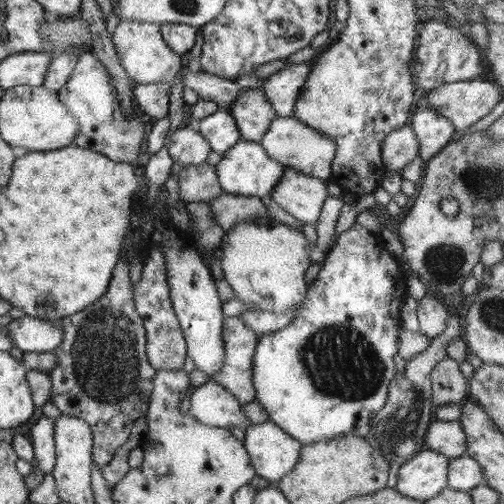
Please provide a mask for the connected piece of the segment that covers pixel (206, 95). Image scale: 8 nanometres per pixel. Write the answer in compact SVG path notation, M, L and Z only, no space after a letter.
M184 66L178 70L178 73L180 71L184 79L184 88L192 88L200 99L213 100L221 108L232 104L238 98L238 92L243 88L236 84L234 79L224 79L206 72L191 72Z

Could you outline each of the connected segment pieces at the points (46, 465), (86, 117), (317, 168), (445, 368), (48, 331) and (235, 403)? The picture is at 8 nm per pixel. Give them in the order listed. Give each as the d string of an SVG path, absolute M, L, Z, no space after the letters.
M42 415L32 427L34 460L32 465L42 474L50 474L55 467L54 420Z
M91 50L78 52L78 58L68 82L58 91L58 98L74 118L78 119L78 136L74 138L72 145L101 152L116 162L130 163L136 160L144 142L145 123L136 112L130 115L124 113L118 95L110 84L109 72Z
M276 116L259 142L271 159L278 160L284 168L293 168L308 176L330 181L332 162L336 156L334 138L302 123L294 117Z
M444 357L434 365L430 378L433 405L462 404L466 400L468 379L462 375L457 360Z
M22 315L7 325L14 346L25 352L52 352L63 339L59 322Z
M209 380L195 389L190 395L190 416L218 428L248 428L252 424L240 401L221 384Z

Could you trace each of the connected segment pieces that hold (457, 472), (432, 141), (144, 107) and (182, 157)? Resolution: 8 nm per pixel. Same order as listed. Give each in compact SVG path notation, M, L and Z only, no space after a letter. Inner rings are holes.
M468 455L450 459L448 466L448 487L470 491L482 483L482 467Z
M432 108L420 109L411 114L409 124L418 137L418 156L424 162L440 152L456 132L450 119Z
M138 83L133 89L141 113L154 118L166 118L170 106L171 83Z
M192 125L178 128L164 145L168 147L168 152L173 160L174 172L178 172L182 167L206 163L208 154L212 152L210 143Z

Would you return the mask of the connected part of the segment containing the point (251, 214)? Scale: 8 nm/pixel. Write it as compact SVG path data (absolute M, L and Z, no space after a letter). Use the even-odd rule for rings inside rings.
M223 192L208 203L210 203L210 210L214 215L214 221L222 226L226 232L242 220L271 219L268 207L260 197L233 195L232 193Z

